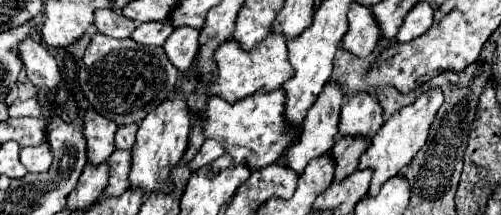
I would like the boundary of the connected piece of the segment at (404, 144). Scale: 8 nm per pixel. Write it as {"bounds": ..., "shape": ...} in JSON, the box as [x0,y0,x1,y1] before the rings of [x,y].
{"bounds":[359,88,443,196],"shape":[[[429,88],[425,90],[413,104],[397,110],[385,124],[383,128],[377,132],[377,136],[373,136],[371,146],[367,148],[367,152],[361,156],[359,168],[371,168],[373,170],[373,180],[371,180],[371,188],[369,188],[369,196],[377,194],[379,188],[393,176],[397,176],[401,172],[403,166],[407,166],[413,156],[423,148],[427,136],[429,136],[429,126],[435,120],[435,114],[439,110],[439,106],[443,104],[443,92],[441,88]]]}

